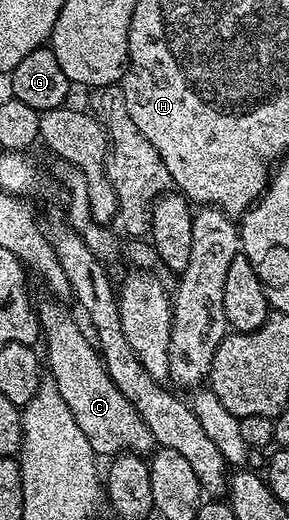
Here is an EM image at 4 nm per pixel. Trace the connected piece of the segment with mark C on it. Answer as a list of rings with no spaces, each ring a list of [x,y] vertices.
[[[47,300],[41,305],[39,302],[38,305],[46,369],[47,372],[48,369],[52,372],[49,373],[50,380],[58,387],[58,395],[62,395],[66,407],[70,407],[74,423],[82,427],[82,435],[86,435],[93,453],[104,459],[111,459],[117,453],[151,454],[154,442],[150,427],[142,423],[138,411],[126,399],[126,395],[122,395],[122,391],[114,387],[104,360],[90,340],[89,334],[84,334],[79,323],[66,310],[59,309],[55,300]]]

